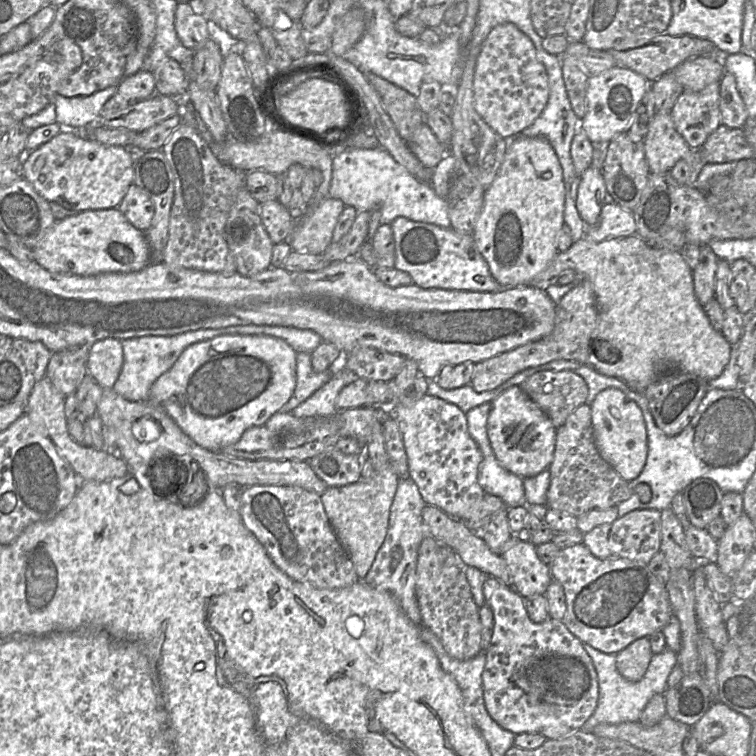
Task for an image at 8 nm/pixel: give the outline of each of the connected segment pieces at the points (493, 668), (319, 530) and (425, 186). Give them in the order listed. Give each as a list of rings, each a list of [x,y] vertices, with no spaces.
[[[487,576],[483,584],[483,594],[486,604],[491,608],[494,616],[494,628],[489,647],[485,651],[486,663],[482,673],[482,685],[484,692],[485,706],[490,716],[503,728],[513,733],[538,732],[547,739],[560,739],[567,737],[580,730],[596,709],[599,685],[595,666],[591,657],[586,652],[580,639],[574,636],[562,620],[548,618],[541,623],[533,622],[529,616],[524,598],[511,586],[502,583],[495,577]]]
[[[253,485],[242,488],[240,516],[273,563],[292,580],[321,589],[339,589],[359,581],[339,543],[321,497],[298,486]]]
[[[382,147],[353,148],[333,156],[329,197],[341,200],[345,206],[354,207],[358,213],[369,212],[374,205],[380,205],[380,225],[390,225],[397,217],[405,217],[415,222],[451,228],[447,200],[439,197],[430,183],[412,176]]]

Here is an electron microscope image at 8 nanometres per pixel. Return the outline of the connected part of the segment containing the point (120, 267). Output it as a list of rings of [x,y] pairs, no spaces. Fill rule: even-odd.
[[[118,208],[87,210],[57,220],[41,242],[31,248],[35,261],[53,273],[93,276],[101,273],[131,273],[151,262],[144,232],[135,228]]]

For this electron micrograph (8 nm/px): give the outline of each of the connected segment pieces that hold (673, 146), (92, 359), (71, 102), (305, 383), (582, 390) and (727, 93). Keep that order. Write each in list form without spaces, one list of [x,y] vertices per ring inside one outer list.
[[[655,113],[644,138],[644,153],[650,173],[669,172],[680,159],[700,159],[677,132],[670,113]]]
[[[106,338],[89,347],[87,372],[102,389],[112,389],[123,366],[120,340]]]
[[[114,85],[89,96],[64,97],[57,94],[54,98],[56,122],[63,129],[72,130],[102,126],[101,110],[117,90],[118,85]]]
[[[311,353],[296,354],[296,386],[290,399],[283,405],[281,411],[289,413],[314,392],[327,383],[333,376],[331,368],[323,372],[315,372],[312,368]]]
[[[539,371],[520,388],[543,410],[558,429],[588,397],[586,381],[575,371]]]
[[[727,72],[720,80],[719,110],[721,123],[730,128],[743,128],[748,119],[748,112],[737,89],[735,77]]]

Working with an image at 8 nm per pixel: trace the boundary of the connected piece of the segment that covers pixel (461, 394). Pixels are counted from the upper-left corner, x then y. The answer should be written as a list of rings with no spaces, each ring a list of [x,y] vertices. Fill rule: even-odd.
[[[433,379],[428,380],[427,394],[452,403],[466,413],[483,403],[491,403],[500,395],[500,386],[484,392],[475,391],[470,384],[447,390],[441,388],[437,384],[436,379]]]

